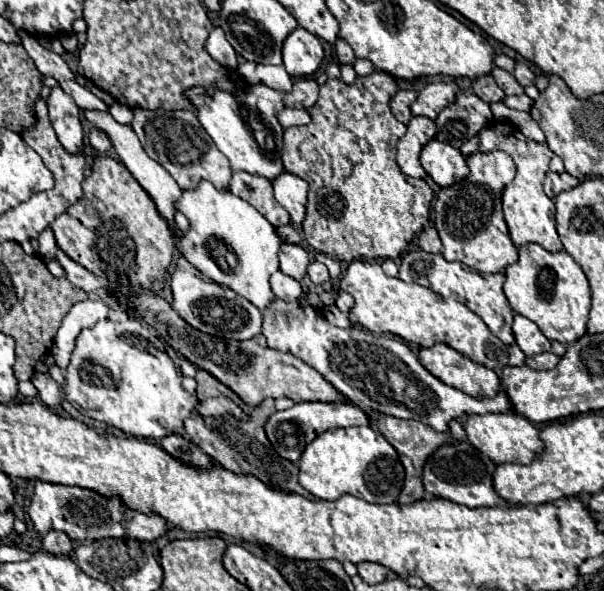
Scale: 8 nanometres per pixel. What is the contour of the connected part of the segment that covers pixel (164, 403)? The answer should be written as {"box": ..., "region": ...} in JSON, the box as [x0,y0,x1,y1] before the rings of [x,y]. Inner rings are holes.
{"box":[65,318,249,440],"region":[[[127,318],[127,320],[119,320],[119,322],[101,320],[93,328],[81,330],[81,334],[77,336],[75,350],[71,354],[67,374],[65,374],[65,400],[75,404],[79,408],[79,412],[89,418],[111,424],[111,426],[123,430],[125,434],[153,438],[153,440],[161,440],[167,434],[183,434],[183,422],[195,410],[199,410],[199,414],[203,418],[221,418],[221,416],[231,414],[233,418],[237,418],[241,422],[249,420],[249,414],[245,414],[227,396],[209,398],[209,400],[201,402],[195,394],[189,394],[181,386],[181,372],[175,368],[173,360],[167,356],[165,344],[157,338],[157,332],[151,326],[147,326],[135,318]]]}

